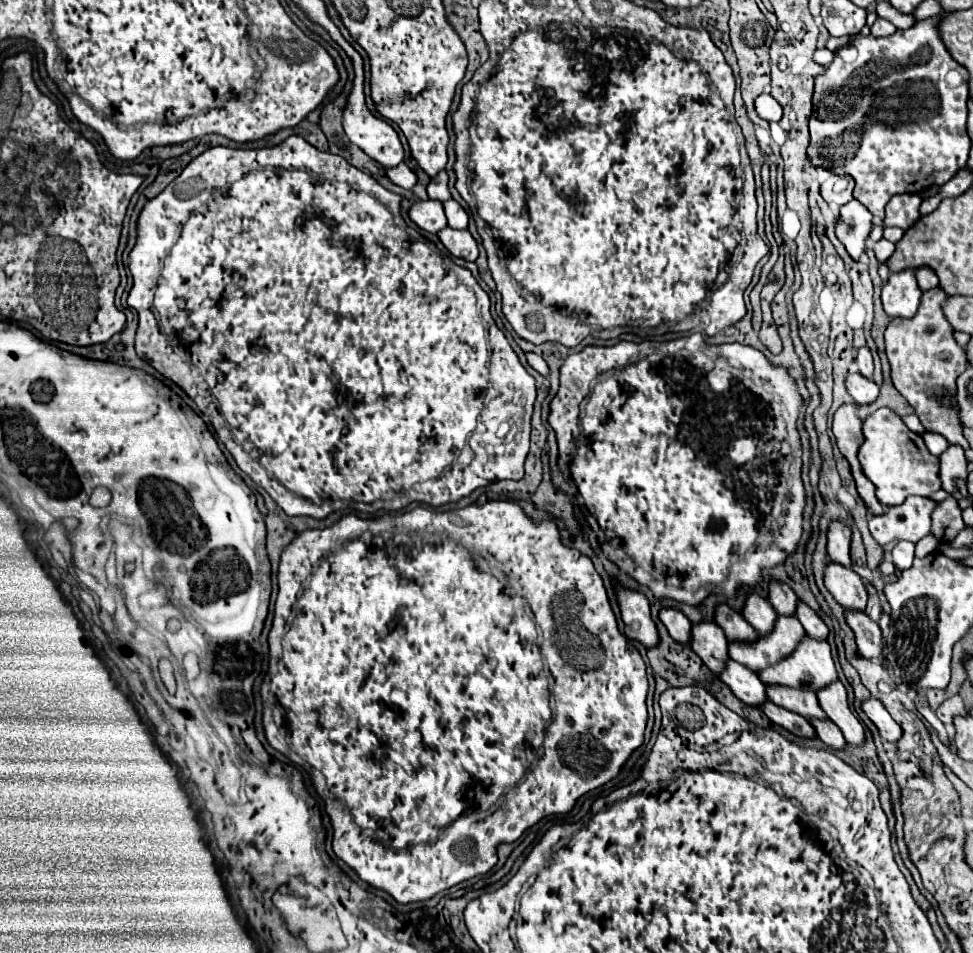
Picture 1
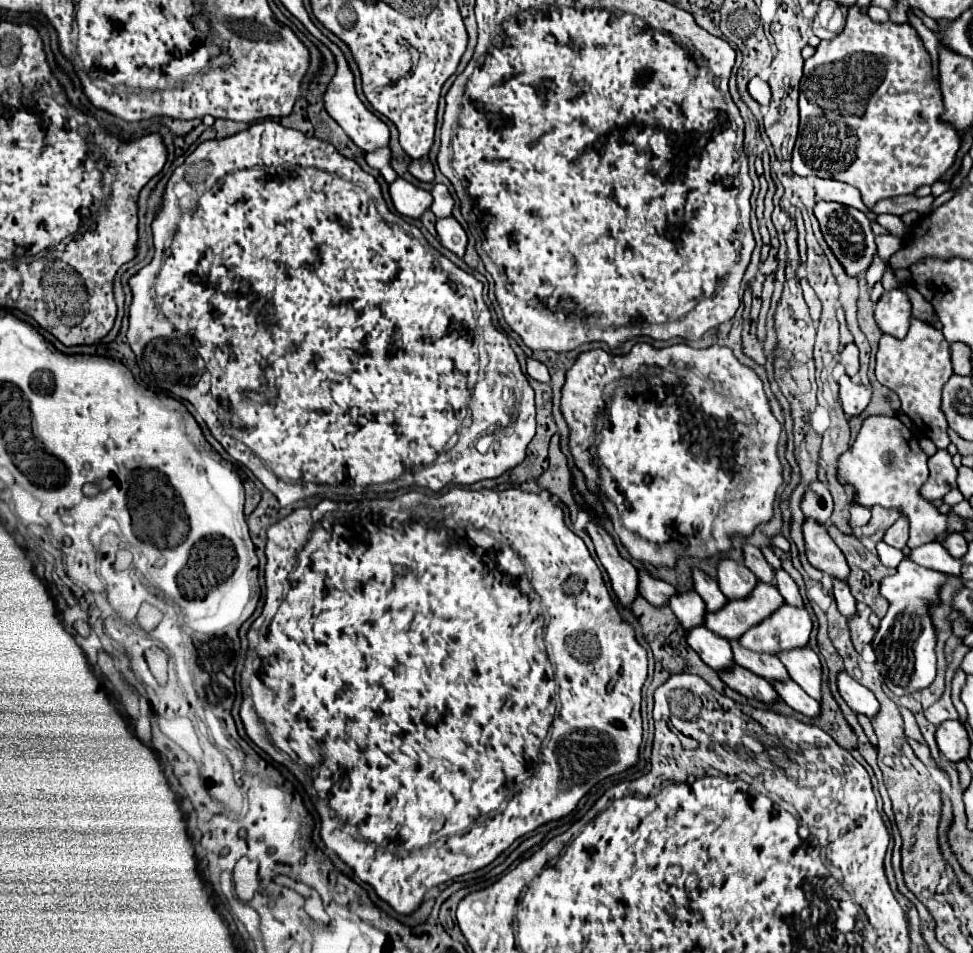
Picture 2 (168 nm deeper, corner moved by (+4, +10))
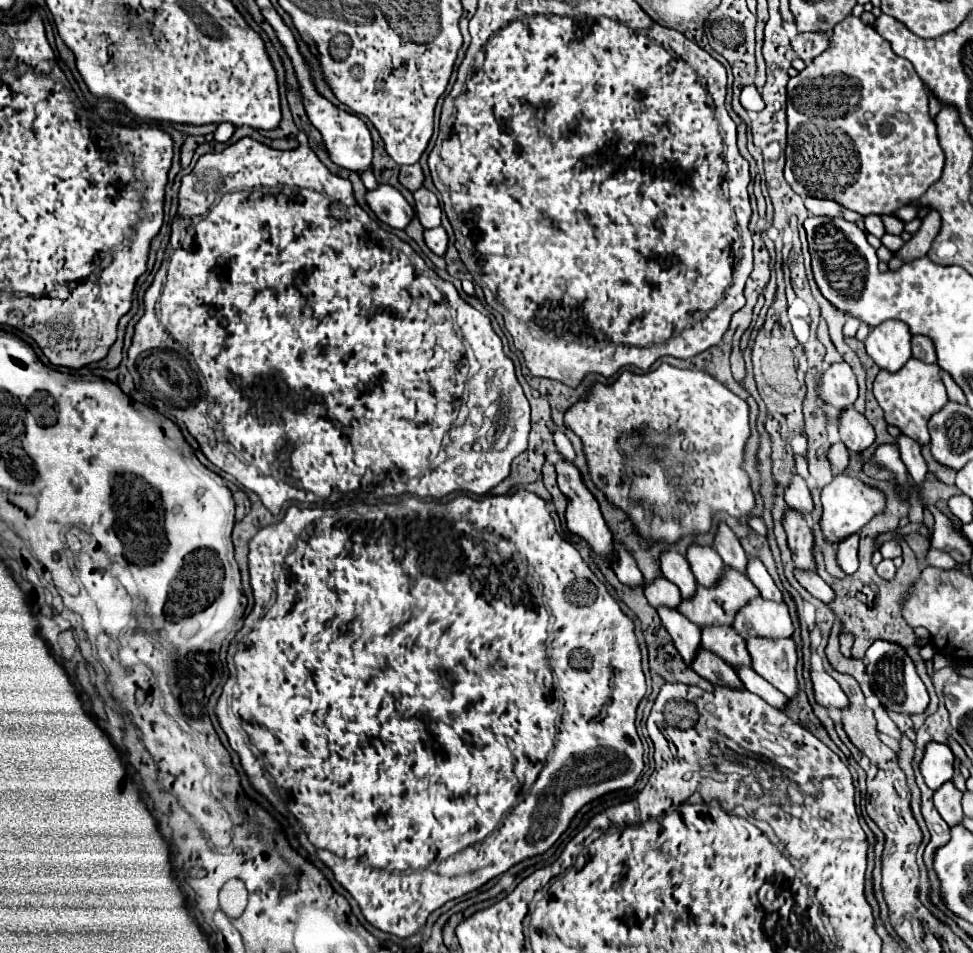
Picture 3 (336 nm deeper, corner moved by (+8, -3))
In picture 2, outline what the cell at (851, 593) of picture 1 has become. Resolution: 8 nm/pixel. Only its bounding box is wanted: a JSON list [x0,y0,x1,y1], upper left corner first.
[804,518,850,580]

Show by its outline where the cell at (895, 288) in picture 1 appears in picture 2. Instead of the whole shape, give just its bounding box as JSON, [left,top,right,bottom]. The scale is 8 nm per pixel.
[874,288,912,338]

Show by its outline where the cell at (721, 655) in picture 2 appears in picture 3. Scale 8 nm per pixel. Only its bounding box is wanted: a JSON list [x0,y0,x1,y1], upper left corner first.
[656,607,700,663]

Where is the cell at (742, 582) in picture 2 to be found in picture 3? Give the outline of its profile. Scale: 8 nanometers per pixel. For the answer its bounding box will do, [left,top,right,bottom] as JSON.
[686,545,724,587]

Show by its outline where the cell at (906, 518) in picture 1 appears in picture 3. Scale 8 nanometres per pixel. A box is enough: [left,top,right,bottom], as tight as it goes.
[880,541,902,559]

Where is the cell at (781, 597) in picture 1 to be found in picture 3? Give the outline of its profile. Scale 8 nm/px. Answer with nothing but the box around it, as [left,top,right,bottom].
[714,523,746,573]

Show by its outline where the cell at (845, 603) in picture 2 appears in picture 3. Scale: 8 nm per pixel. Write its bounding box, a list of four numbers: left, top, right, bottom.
[794,569,832,603]

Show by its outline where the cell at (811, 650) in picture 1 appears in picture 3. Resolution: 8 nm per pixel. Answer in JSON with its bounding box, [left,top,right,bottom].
[734,597,792,639]

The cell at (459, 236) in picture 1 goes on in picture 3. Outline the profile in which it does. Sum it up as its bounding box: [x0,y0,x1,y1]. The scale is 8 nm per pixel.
[424,227,448,255]

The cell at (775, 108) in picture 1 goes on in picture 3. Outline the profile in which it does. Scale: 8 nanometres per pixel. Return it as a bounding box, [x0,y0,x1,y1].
[740,85,764,111]

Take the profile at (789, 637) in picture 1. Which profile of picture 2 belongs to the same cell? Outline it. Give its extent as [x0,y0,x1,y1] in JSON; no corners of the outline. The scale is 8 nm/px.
[708,582,784,640]

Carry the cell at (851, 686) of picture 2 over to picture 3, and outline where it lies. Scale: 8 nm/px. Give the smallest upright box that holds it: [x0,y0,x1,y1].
[810,671,848,709]

